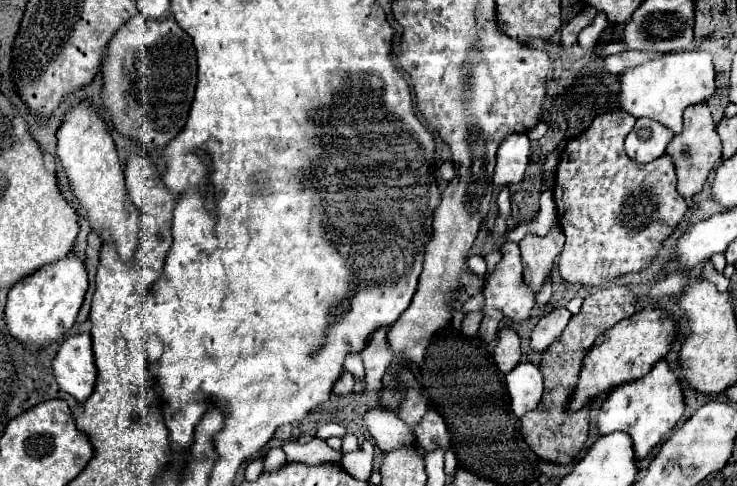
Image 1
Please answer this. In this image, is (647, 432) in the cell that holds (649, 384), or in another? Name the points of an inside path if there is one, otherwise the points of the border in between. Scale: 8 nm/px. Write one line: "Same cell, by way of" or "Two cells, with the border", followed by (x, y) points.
Same cell, by way of (647, 394), (656, 408)

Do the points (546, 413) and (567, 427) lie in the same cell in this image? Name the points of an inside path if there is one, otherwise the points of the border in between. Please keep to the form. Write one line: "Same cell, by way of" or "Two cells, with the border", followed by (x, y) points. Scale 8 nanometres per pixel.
Same cell, by way of (567, 420)

